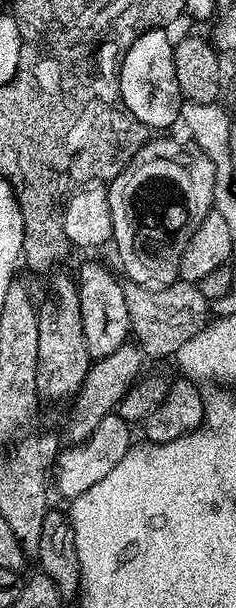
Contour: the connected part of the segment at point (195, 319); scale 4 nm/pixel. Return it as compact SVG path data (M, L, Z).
M129 283L124 290L132 336L146 354L154 353L157 357L180 354L183 343L199 335L211 320L211 303L196 284L174 283L162 289L144 289L142 285Z

